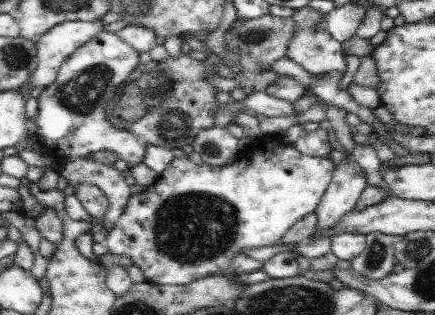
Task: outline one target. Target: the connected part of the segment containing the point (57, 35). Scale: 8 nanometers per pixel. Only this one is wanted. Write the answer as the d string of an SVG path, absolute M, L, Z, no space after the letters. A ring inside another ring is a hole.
M66 20L47 30L35 42L36 68L23 84L33 86L36 92L52 84L62 63L88 40L100 35L104 26L98 20Z

